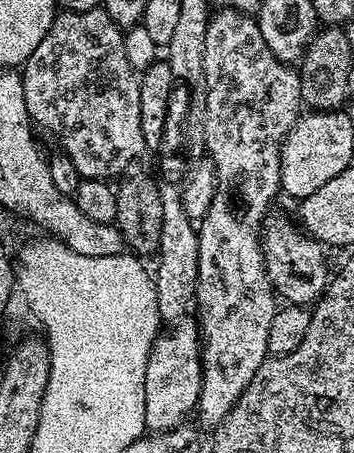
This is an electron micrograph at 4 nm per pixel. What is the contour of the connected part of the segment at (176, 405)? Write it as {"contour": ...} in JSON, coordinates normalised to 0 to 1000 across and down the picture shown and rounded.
{"contour":[[[525,700],[480,731],[489,731],[480,740],[446,737],[415,797],[410,940],[432,956],[514,940],[531,927],[523,923],[548,914],[568,865],[568,733],[559,715]]]}

